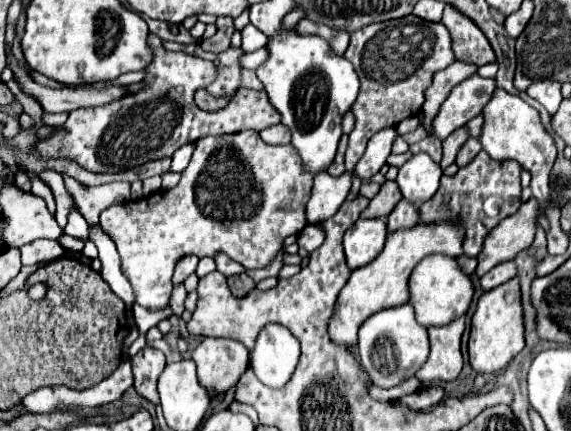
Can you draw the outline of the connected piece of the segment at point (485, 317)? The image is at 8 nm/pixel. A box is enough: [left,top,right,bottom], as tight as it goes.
[469,277,525,373]

